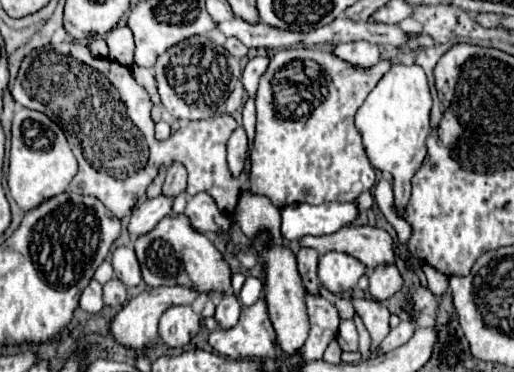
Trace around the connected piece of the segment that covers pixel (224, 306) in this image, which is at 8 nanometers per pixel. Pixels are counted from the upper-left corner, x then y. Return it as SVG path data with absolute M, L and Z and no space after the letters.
M226 293L220 303L216 305L216 321L220 323L220 327L234 327L234 323L238 323L240 317L240 301L236 299L234 293Z

